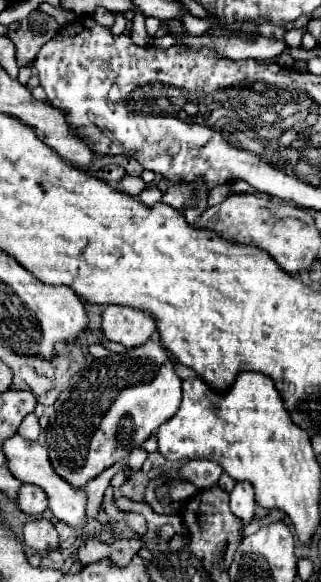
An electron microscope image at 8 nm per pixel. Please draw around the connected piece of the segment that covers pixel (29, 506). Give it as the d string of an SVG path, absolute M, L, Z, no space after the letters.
M22 485L18 495L18 507L24 513L44 513L48 509L48 495L44 495L44 489L36 485Z

